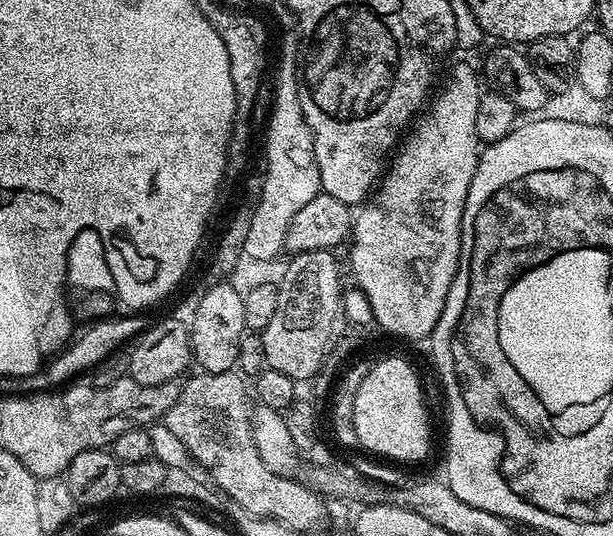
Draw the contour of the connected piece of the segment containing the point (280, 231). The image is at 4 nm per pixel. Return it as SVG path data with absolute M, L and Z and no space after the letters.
M290 72L280 73L280 77L279 93L275 94L276 113L272 119L271 134L263 141L266 148L264 158L272 161L271 174L263 176L262 184L258 186L258 191L264 196L263 205L260 206L248 235L250 252L257 252L264 264L271 263L272 258L285 253L284 241L288 235L290 220L294 220L294 215L304 205L310 204L316 194L321 193L312 129L306 124L306 118L300 118L301 105L296 103L295 83L289 81Z

